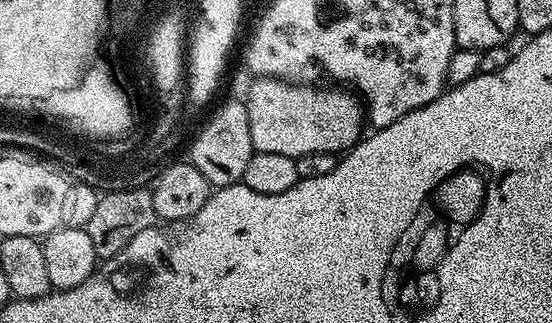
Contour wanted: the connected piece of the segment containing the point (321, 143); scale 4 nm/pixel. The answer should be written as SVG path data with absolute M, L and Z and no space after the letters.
M257 77L255 81L244 102L254 152L281 153L295 159L308 152L340 154L353 148L363 135L366 112L351 89L285 82L283 78Z

